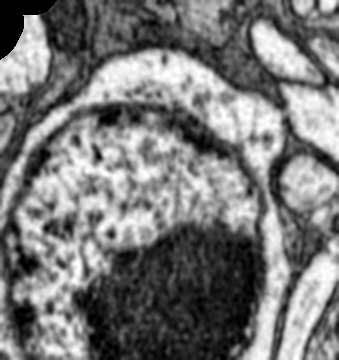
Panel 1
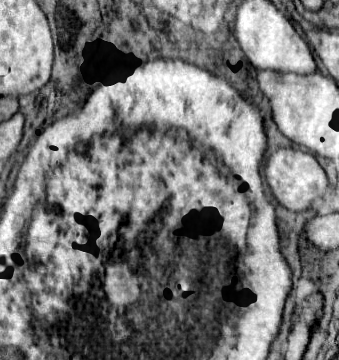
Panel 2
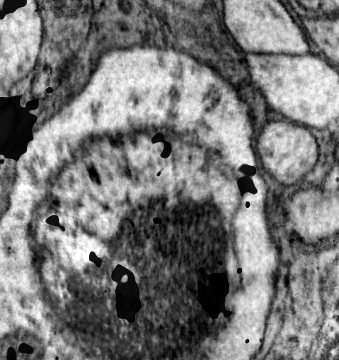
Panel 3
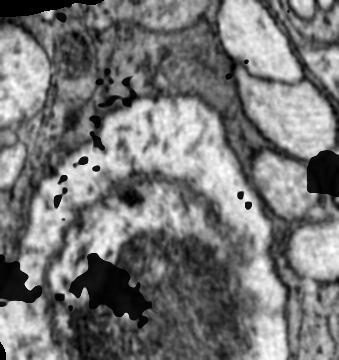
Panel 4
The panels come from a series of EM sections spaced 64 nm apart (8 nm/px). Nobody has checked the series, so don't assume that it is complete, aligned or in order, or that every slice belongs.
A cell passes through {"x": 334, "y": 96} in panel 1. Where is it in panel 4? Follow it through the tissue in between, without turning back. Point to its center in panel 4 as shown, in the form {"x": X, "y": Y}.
{"x": 297, "y": 119}

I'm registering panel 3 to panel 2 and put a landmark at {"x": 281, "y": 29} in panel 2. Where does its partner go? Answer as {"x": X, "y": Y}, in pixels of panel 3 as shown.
{"x": 275, "y": 18}

